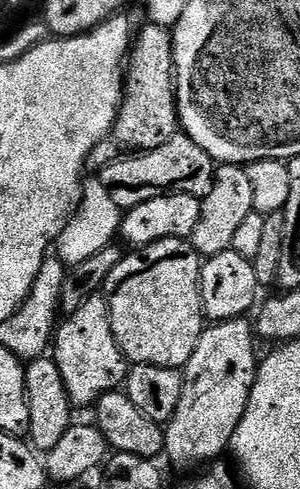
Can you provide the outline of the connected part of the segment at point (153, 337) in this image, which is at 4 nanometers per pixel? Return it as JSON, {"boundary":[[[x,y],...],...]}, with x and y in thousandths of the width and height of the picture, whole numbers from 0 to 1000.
{"boundary":[[[590,483],[527,491],[433,519],[440,524],[407,526],[350,579],[377,691],[390,691],[390,708],[440,746],[493,744],[603,757],[630,732],[643,732],[643,716],[657,716],[657,699],[683,669],[677,611],[663,599],[670,526],[637,497]]]}

